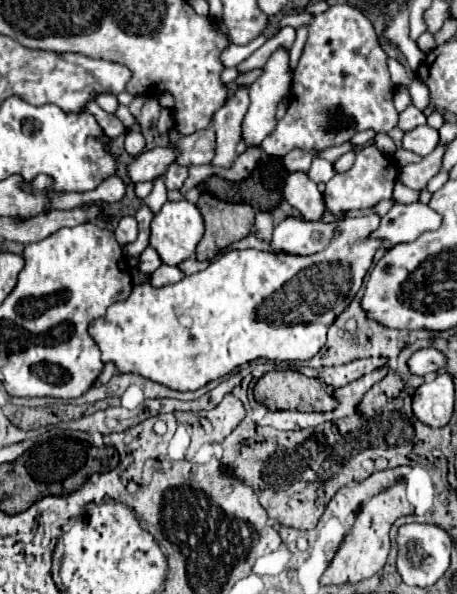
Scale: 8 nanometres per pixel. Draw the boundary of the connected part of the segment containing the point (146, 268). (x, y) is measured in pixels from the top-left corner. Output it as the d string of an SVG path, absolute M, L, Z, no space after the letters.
M148 246L148 248L140 254L140 258L138 258L138 266L136 266L136 268L138 268L138 272L142 272L142 274L152 274L160 264L162 264L162 262L160 262L156 250Z

